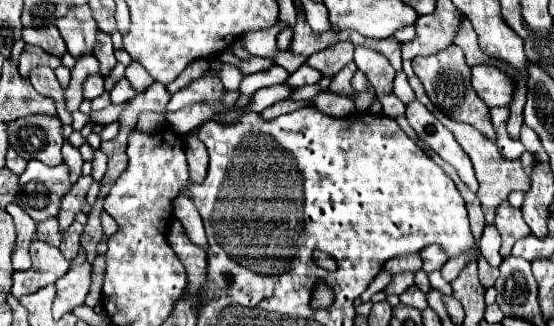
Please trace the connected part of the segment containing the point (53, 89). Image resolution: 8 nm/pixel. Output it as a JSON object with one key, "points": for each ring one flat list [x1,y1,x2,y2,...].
{"points":[[33,68,29,72,29,80,33,84,33,88,41,94,41,96,49,96,55,100,57,104,57,114,61,122,71,122,71,114,63,108,63,88,59,86,55,74,51,68]]}

